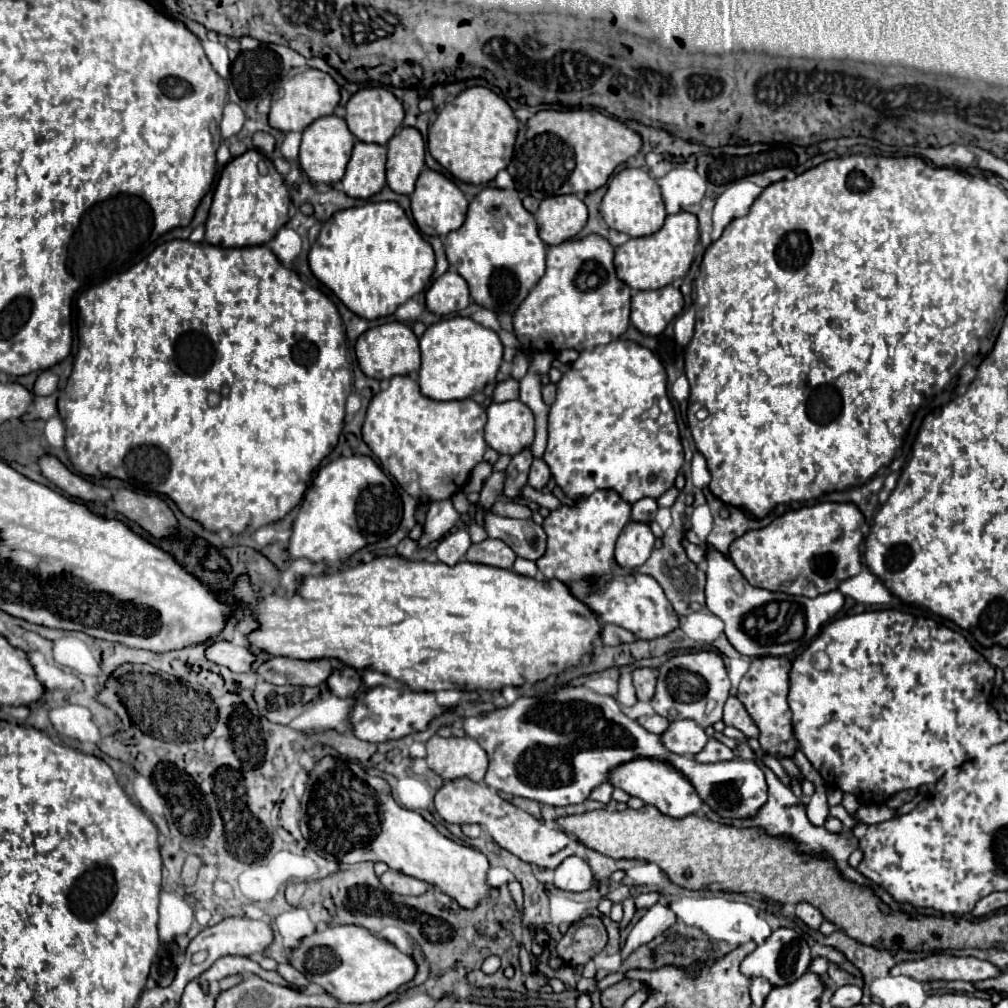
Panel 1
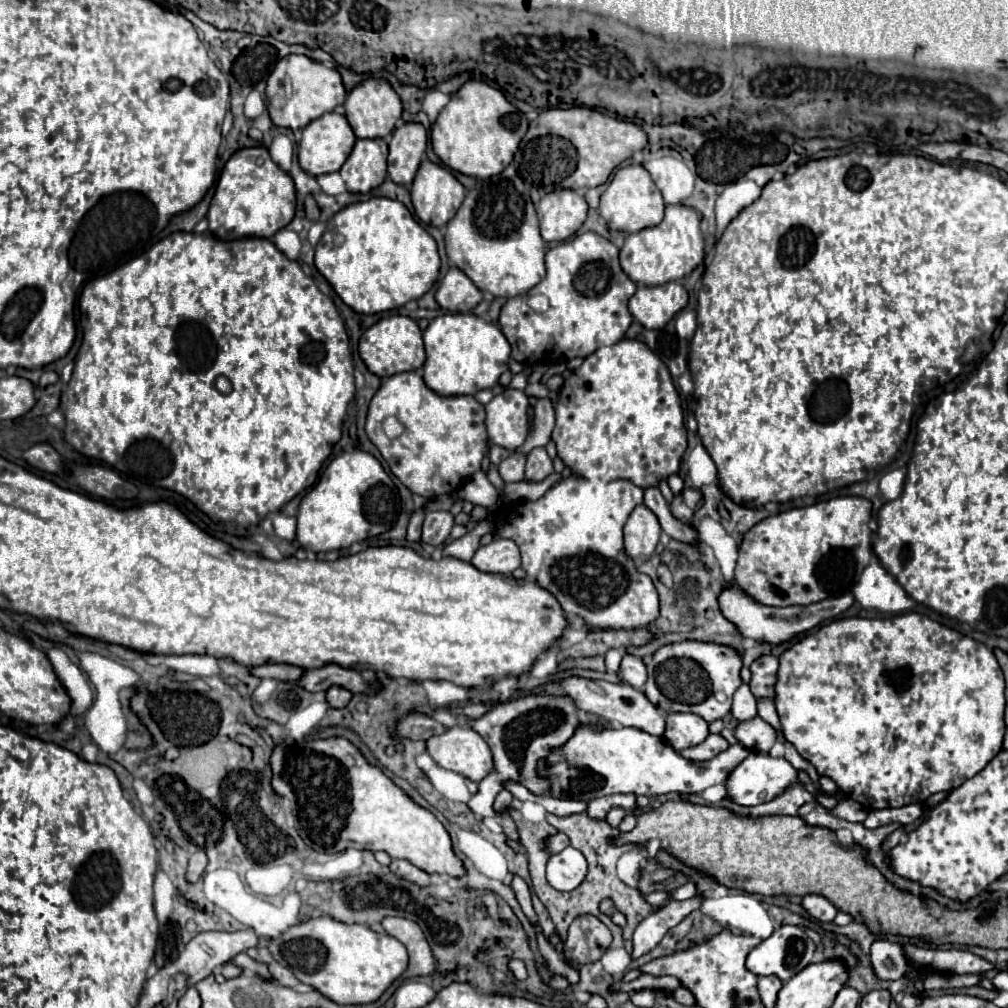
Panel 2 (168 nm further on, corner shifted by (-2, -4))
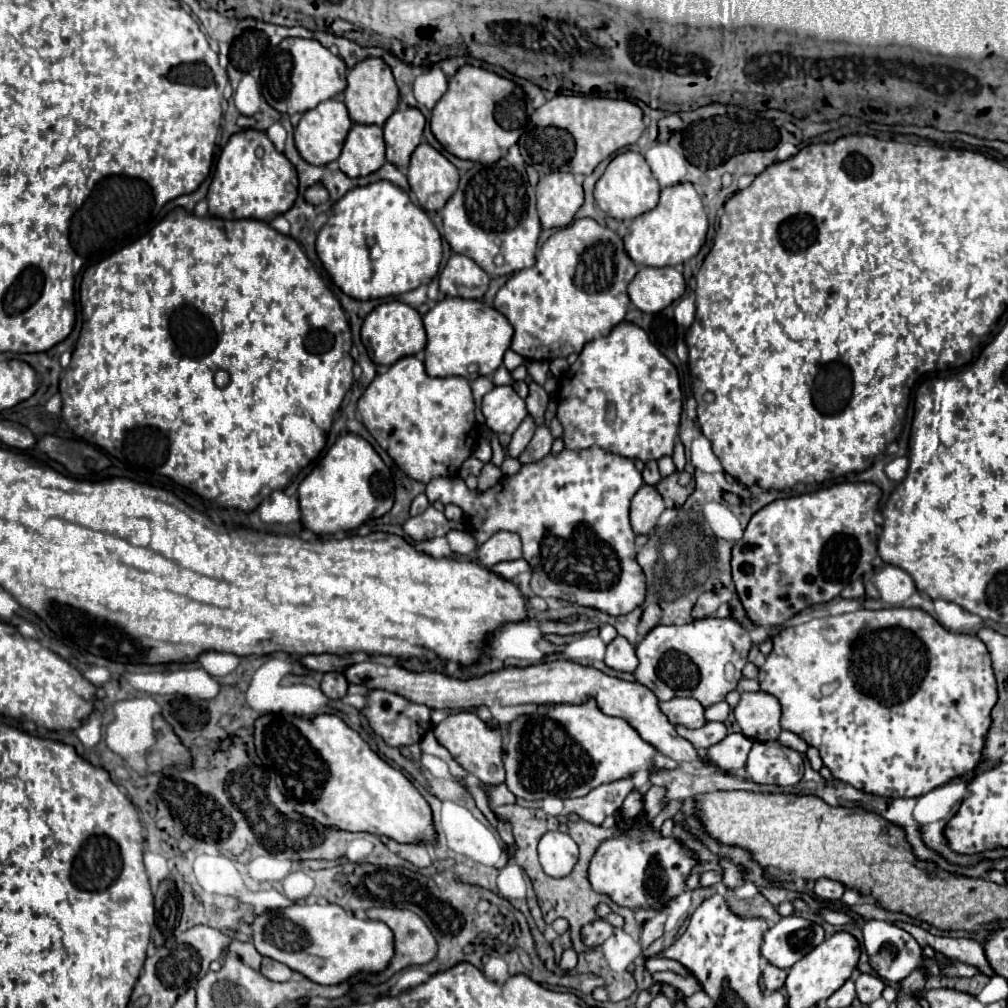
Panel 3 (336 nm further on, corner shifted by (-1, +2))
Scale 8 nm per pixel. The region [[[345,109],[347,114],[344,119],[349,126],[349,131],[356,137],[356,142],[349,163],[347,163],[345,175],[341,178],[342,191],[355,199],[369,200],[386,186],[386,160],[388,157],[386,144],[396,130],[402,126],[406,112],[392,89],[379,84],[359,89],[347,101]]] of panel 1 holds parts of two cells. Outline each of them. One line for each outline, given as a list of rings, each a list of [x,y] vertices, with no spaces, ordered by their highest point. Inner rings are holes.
[[[379,84],[359,89],[347,101],[345,109],[347,110],[344,116],[345,122],[356,140],[363,143],[378,143],[378,145],[386,145],[391,140],[396,130],[402,126],[406,113],[403,104],[392,89]]]
[[[356,140],[341,178],[343,192],[355,199],[369,200],[386,186],[388,148],[378,143]]]

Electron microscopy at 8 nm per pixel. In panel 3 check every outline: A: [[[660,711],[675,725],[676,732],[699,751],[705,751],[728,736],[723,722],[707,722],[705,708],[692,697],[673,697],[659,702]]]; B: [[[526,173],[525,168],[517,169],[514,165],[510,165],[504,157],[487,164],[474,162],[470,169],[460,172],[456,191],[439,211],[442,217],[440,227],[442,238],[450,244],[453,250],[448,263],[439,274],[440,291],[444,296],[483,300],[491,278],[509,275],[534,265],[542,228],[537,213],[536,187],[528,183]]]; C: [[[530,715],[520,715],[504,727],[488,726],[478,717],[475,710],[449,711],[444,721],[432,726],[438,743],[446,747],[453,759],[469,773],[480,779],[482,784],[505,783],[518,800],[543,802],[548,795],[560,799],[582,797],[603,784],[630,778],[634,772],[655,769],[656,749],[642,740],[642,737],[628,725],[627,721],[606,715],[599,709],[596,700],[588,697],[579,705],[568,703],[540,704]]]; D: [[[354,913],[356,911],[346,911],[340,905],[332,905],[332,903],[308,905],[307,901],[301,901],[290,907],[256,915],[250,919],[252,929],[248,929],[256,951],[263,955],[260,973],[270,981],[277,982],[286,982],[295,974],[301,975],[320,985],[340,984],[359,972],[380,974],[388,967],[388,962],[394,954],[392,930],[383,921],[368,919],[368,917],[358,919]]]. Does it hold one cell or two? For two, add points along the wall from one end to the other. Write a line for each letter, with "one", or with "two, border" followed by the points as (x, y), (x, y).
A: two, border (706, 722), (695, 728), (689, 728), (678, 723), (675, 725)
B: two, border (453, 252), (469, 256), (490, 278)
C: two, border (504, 729), (500, 758), (503, 764), (505, 782)
D: two, border (263, 957), (274, 958), (286, 964), (295, 973)

